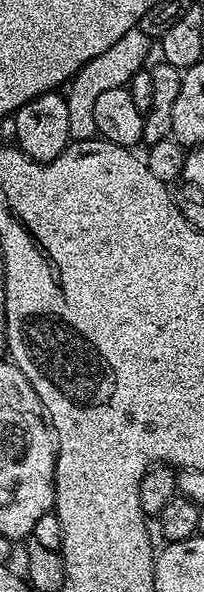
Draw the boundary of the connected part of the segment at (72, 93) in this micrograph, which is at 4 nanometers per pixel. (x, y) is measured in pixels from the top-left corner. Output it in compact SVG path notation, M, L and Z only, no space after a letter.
M138 27L125 31L125 35L121 35L121 39L113 43L113 47L101 51L97 59L89 59L89 63L85 63L85 67L81 67L71 78L65 89L71 141L89 141L96 136L93 103L97 103L97 99L104 91L124 88L131 77L148 64L147 56L151 53L151 45L153 45L152 38L146 37Z

